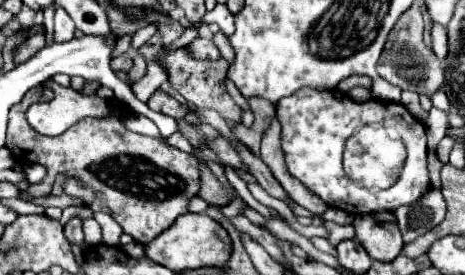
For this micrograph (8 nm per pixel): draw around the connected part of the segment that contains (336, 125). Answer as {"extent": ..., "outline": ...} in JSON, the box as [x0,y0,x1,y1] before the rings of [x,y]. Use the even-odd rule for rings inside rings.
{"extent":[275,87,431,215],"outline":[[[303,87],[303,91],[295,91],[295,95],[289,95],[275,103],[275,109],[281,123],[281,149],[289,173],[303,185],[307,185],[315,195],[319,195],[329,207],[343,209],[351,215],[371,215],[383,209],[395,211],[401,205],[411,205],[429,191],[431,181],[427,173],[425,125],[415,119],[401,103],[383,103],[381,99],[357,103],[337,91],[315,91],[311,87]],[[367,125],[385,127],[391,139],[405,143],[405,165],[389,171],[389,175],[393,177],[393,185],[389,189],[363,187],[361,183],[349,179],[349,175],[345,175],[343,171],[341,161],[345,141],[359,127]]]}

